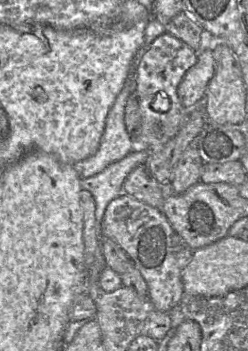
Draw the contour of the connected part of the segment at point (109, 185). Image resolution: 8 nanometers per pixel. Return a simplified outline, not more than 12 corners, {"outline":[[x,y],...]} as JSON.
{"outline":[[131,152],[102,172],[81,179],[101,223],[107,205],[123,193],[123,183],[149,152]]}

